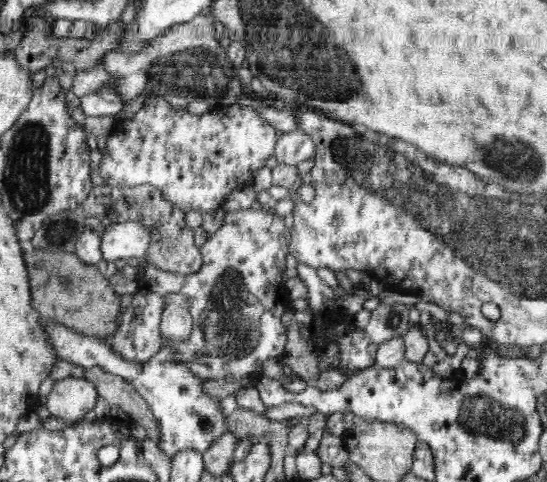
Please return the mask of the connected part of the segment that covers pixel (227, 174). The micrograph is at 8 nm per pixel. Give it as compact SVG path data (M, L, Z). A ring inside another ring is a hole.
M152 98L130 119L117 118L115 131L108 137L102 154L100 176L107 185L123 190L141 185L155 187L177 210L187 213L194 209L206 213L221 206L231 191L252 188L254 177L266 167L268 157L275 153L276 142L282 135L282 131L252 106L230 105L218 113L208 111L196 115L176 109L162 98Z

